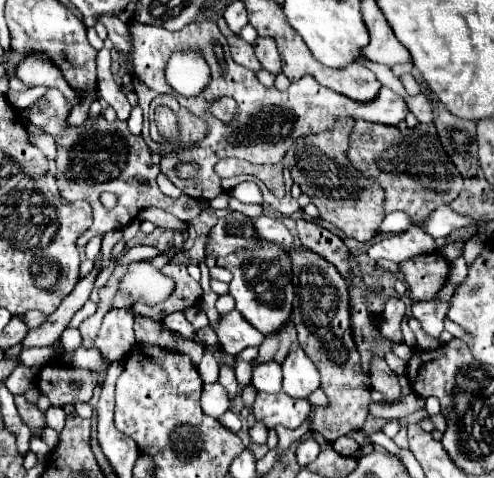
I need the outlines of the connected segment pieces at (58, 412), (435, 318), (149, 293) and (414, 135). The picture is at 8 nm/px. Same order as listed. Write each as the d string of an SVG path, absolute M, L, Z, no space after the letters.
M50 406L45 412L46 426L51 427L54 431L62 431L64 429L64 421L66 421L66 413L58 407Z
M422 301L412 305L412 317L420 321L424 333L438 339L440 333L444 331L444 319L448 309L450 301L426 301L426 303Z
M134 261L128 265L126 275L120 279L118 291L132 295L132 305L138 301L146 305L158 305L172 295L174 279L166 277L148 261Z
M354 119L346 157L354 169L384 189L384 213L404 211L416 225L422 225L436 207L452 203L462 191L464 179L444 153L434 125L398 131L396 127Z

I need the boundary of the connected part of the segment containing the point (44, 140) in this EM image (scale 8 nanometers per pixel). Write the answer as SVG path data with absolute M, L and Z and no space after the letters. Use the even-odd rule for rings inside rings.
M28 133L28 143L32 143L34 147L38 147L46 157L54 159L56 147L54 147L54 141L50 139L50 135L32 135L32 133Z

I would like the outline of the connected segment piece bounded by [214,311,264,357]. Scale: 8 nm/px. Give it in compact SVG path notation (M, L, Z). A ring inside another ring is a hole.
M238 311L220 315L220 321L214 331L222 349L232 357L246 347L260 347L264 341L262 335L258 335L258 331L254 331L254 327Z

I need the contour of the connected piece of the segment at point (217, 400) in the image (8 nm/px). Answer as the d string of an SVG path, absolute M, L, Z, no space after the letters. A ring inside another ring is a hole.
M220 383L204 385L202 391L202 411L214 419L220 419L224 411L230 407L230 397Z

